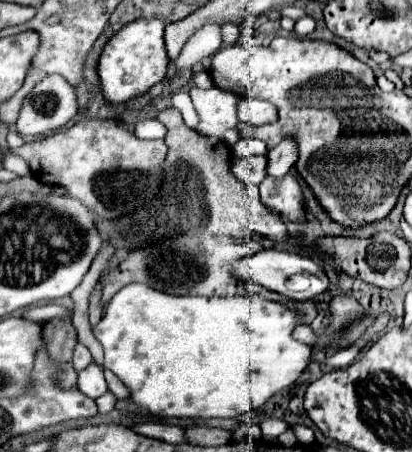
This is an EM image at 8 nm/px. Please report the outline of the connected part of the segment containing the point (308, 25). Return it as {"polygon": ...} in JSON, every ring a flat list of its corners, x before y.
{"polygon":[[303,17,303,19,299,19,299,21,295,23,295,33,297,33,297,37,301,37,301,39,309,37,313,31,315,31,315,21,313,21,311,17]]}

